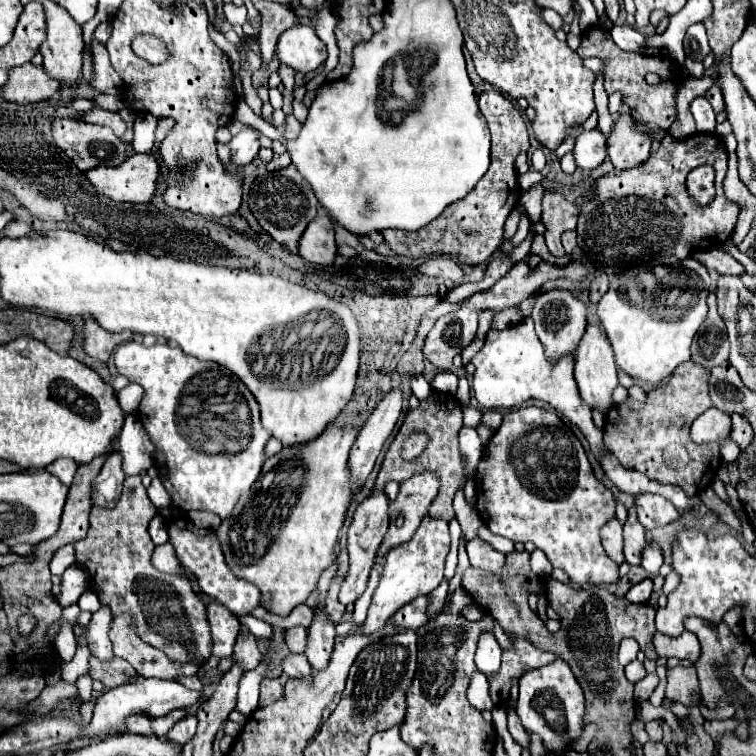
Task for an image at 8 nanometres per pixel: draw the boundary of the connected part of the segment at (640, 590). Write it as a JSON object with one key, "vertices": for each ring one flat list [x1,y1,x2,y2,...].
{"vertices":[[645,578,643,582,639,582,639,584,635,584,629,592,627,592,627,600,629,602,639,602,639,604,645,604,649,598,651,598,651,594,653,594,653,582,651,582,651,578]]}

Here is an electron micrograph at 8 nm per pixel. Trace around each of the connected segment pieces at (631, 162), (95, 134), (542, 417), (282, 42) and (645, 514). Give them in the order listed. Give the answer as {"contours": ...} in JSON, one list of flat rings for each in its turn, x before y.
{"contours":[[[621,112,607,136,607,154,617,170,627,170,649,158,651,136,639,130,631,112]],[[55,118,53,124,51,124,51,132,53,132,55,144,71,158,71,162,79,170,89,170,89,168,95,168,95,166,117,166,125,158,135,154,131,146,125,146,121,142,121,138,117,138,105,126,87,124,87,122,79,122,79,120,73,120,73,118]],[[521,406,505,412,501,426,487,442,475,480,479,500,477,512,481,518,485,516,485,524,495,536,505,536,523,544,533,542,547,554,553,568,565,570,573,582,583,588,619,582,619,566,603,552,599,538,601,526,615,516,615,498,611,490,595,478,581,442,557,414,537,406]],[[297,24,297,26,293,26,293,28,289,28,289,30,285,30,281,34,281,38,277,42,277,52,275,54,277,54,277,58,283,64,291,66,293,70,297,70,301,74,315,72,327,60,327,48,325,48,325,44,317,38,313,26,303,26,303,24]],[[639,494,635,498,635,506,637,506,637,518,645,526,645,530,667,526,679,518,677,508,659,494]]]}

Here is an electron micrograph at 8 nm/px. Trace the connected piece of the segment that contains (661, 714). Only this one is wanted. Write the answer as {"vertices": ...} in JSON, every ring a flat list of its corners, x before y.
{"vertices":[[649,700,643,701,639,706,637,718,644,723,658,718,665,719,670,728,676,733,678,742,685,745,686,737,677,724,676,716,662,706,655,707]]}

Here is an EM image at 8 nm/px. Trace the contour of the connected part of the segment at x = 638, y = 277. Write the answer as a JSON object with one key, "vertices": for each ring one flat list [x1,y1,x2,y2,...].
{"vertices":[[671,256,653,268,639,266,617,272,597,304,601,326,613,346,617,370,651,386,669,378,681,362,691,358,693,336,707,314,709,288,707,268,695,258,677,260]]}

